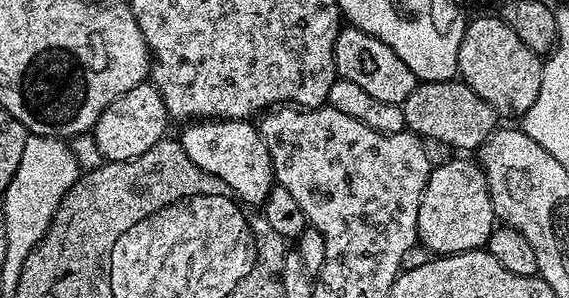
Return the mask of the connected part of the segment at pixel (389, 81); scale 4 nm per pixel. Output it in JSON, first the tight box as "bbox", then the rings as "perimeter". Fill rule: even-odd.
{"bbox":[333,24,417,104],"perimeter":[[[350,24],[344,25],[339,31],[333,48],[333,60],[338,77],[358,84],[365,92],[369,92],[369,96],[377,100],[402,104],[417,85],[417,79],[409,64],[405,64],[405,60],[401,60],[401,56],[397,56],[397,52],[389,48],[389,44]]]}

